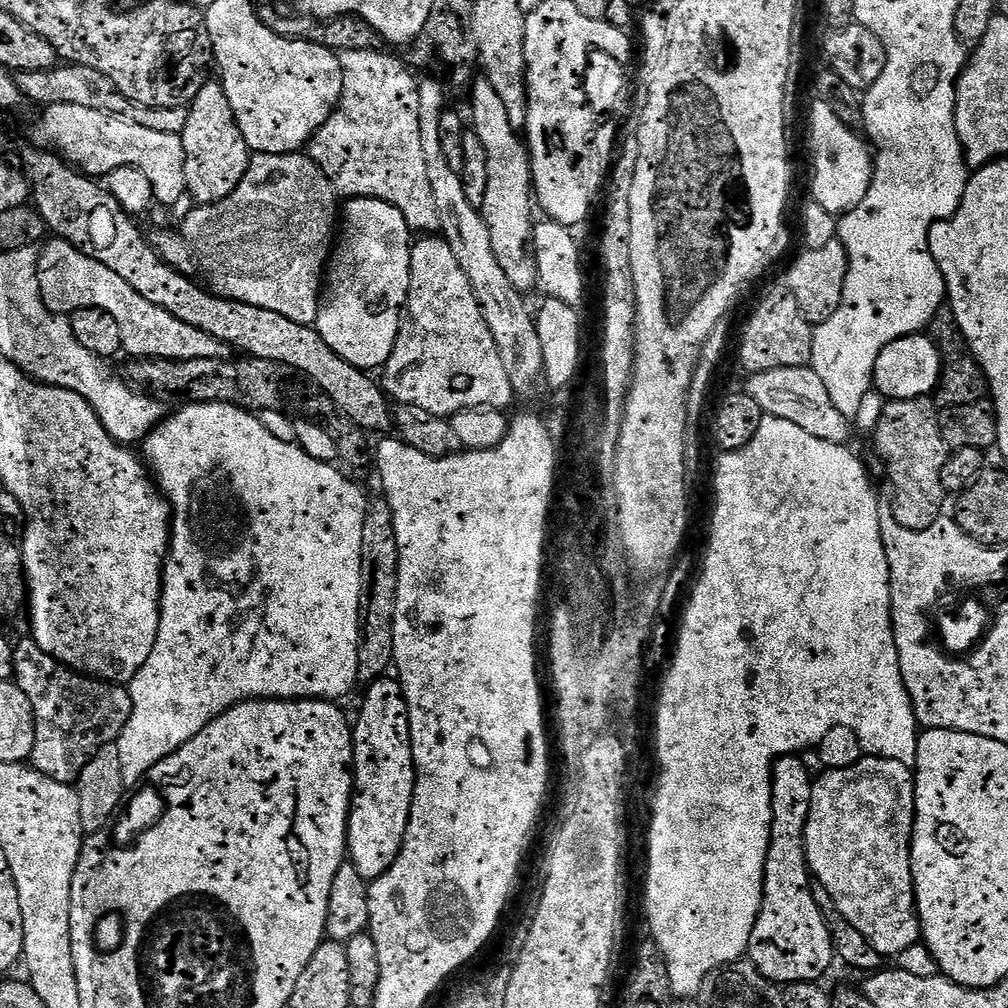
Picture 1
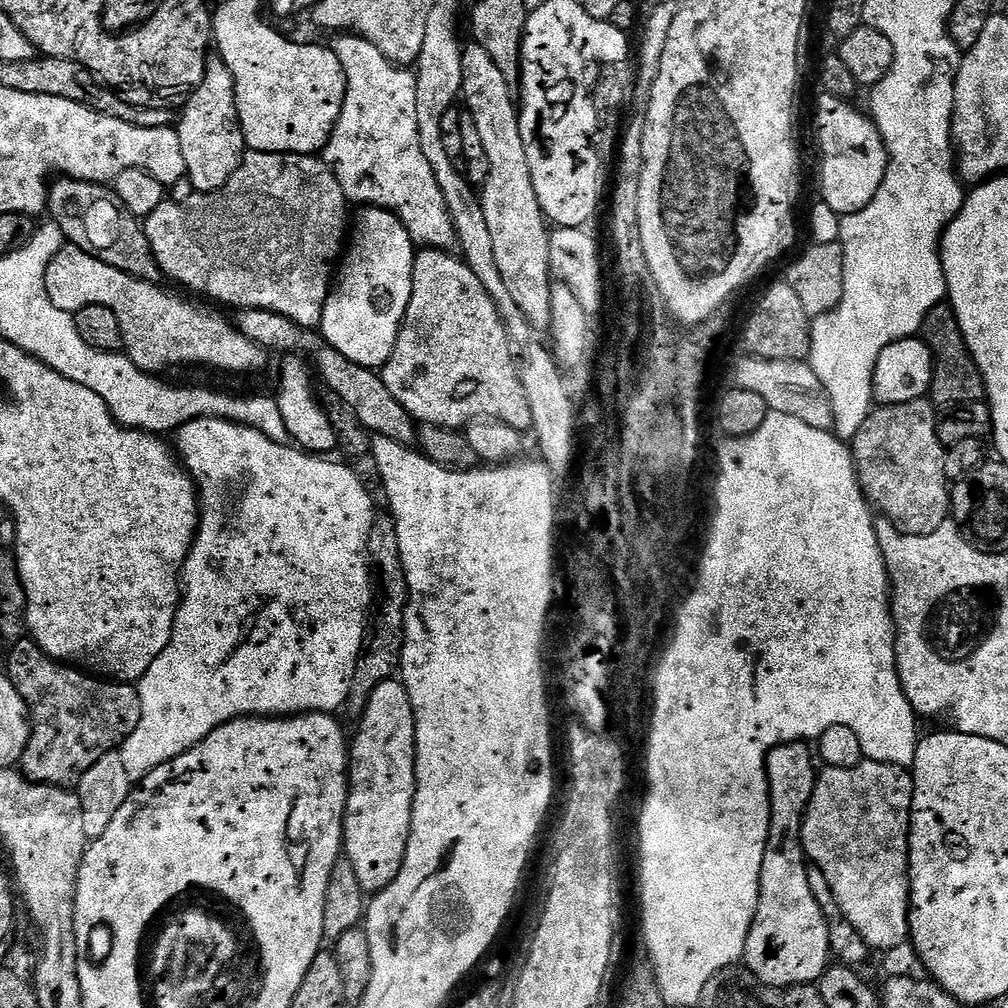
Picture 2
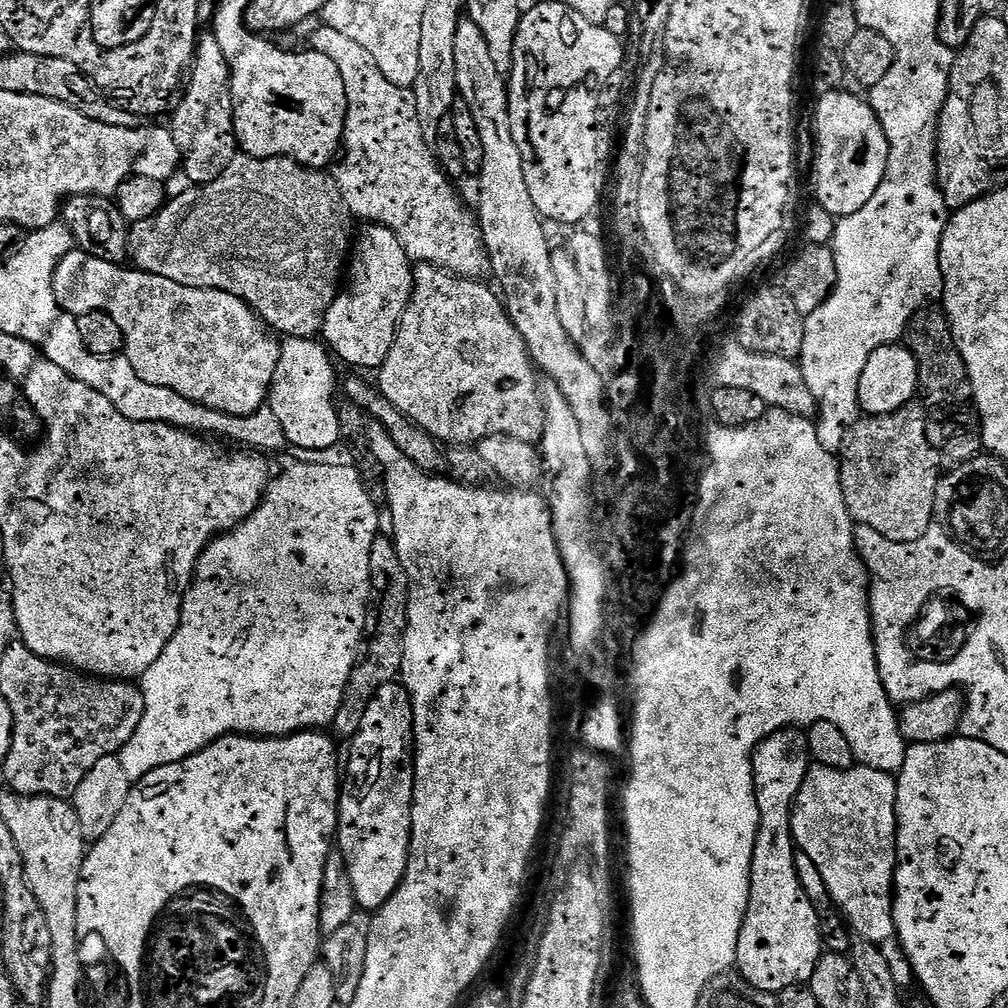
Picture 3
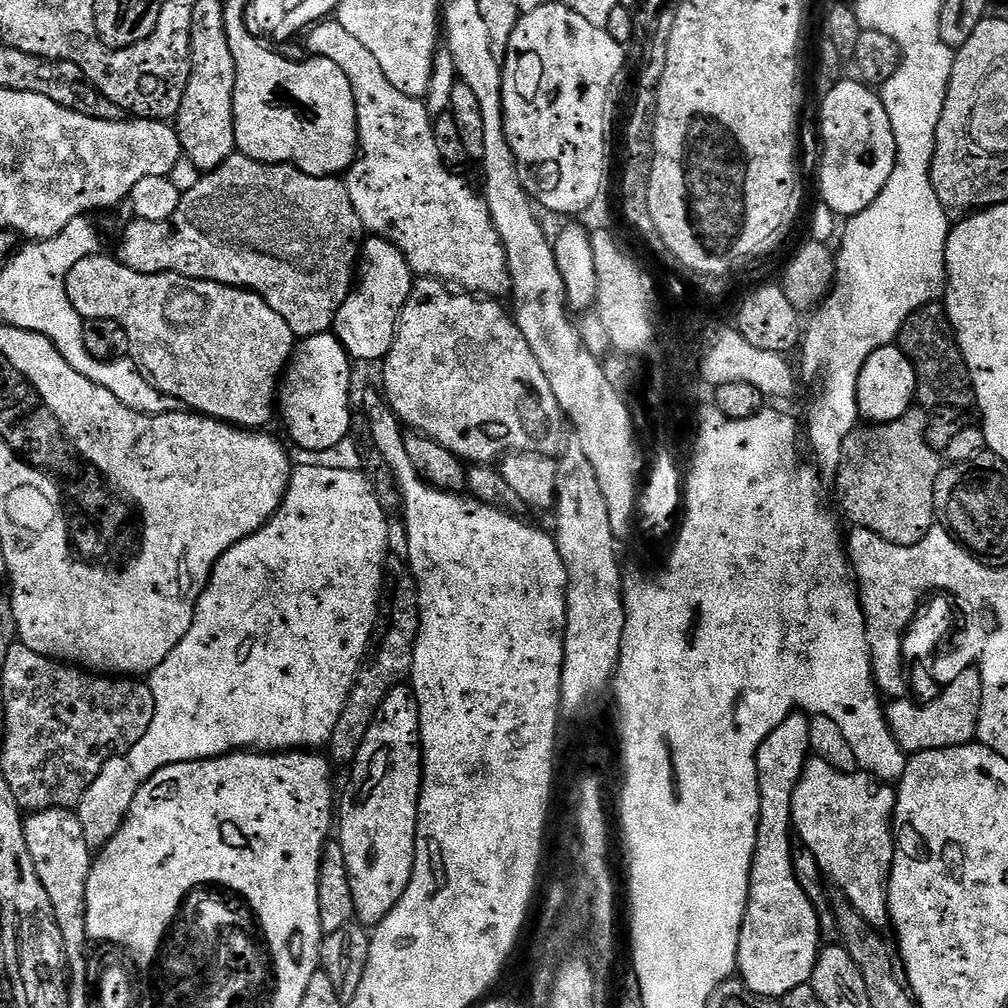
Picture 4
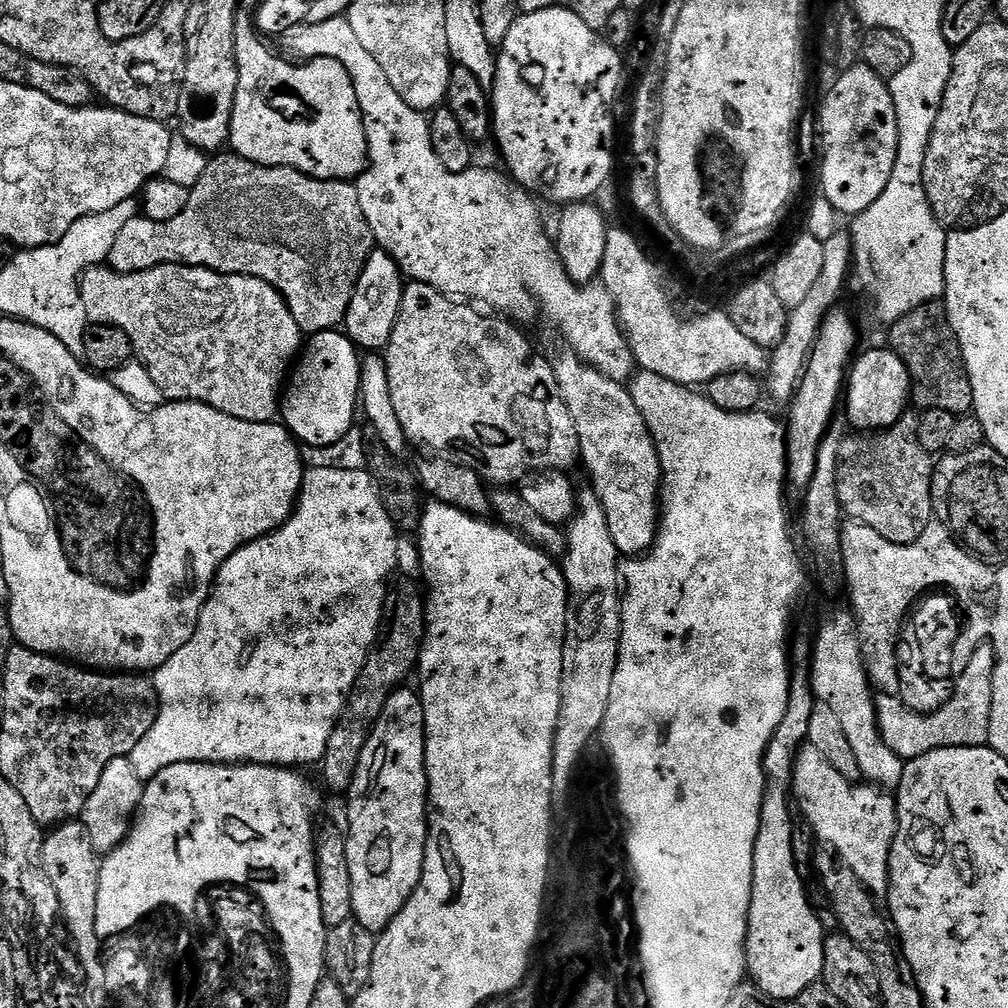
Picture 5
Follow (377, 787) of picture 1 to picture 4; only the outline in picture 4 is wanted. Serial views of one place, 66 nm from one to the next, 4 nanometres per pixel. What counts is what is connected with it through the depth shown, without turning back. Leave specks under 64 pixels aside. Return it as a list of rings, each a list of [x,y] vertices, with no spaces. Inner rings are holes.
[[[401,682],[389,688],[386,698],[372,724],[366,730],[366,738],[350,765],[352,781],[344,801],[338,804],[338,828],[340,824],[340,852],[352,879],[350,899],[356,907],[356,916],[364,926],[380,923],[402,898],[406,886],[412,881],[412,868],[416,865],[416,815],[422,783],[422,749],[420,746],[420,711],[416,694],[407,683]]]

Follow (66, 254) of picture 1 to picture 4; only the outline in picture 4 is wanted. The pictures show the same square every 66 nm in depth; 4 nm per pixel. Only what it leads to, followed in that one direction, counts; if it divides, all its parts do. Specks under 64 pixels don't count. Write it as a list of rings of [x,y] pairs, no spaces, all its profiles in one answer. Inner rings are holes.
[[[97,254],[94,256],[87,256],[82,258],[74,267],[68,271],[68,277],[64,280],[64,285],[66,286],[66,294],[70,298],[70,302],[74,306],[74,310],[78,310],[78,314],[84,317],[85,320],[117,320],[120,323],[120,328],[128,336],[128,346],[127,351],[132,352],[131,363],[151,382],[154,387],[156,387],[162,394],[166,394],[177,400],[185,409],[191,410],[202,416],[211,416],[213,420],[223,420],[225,424],[230,424],[233,426],[239,426],[245,430],[260,430],[265,426],[263,424],[268,424],[272,420],[272,408],[274,412],[274,401],[278,396],[278,385],[281,382],[282,373],[285,370],[285,365],[288,364],[292,349],[294,347],[294,337],[290,326],[282,318],[282,314],[278,314],[272,309],[271,303],[266,299],[263,300],[258,293],[252,292],[256,290],[249,290],[244,286],[233,286],[230,284],[219,284],[218,282],[210,282],[209,280],[195,280],[194,278],[186,278],[185,276],[179,276],[176,272],[155,272],[154,274],[146,274],[145,272],[139,272],[138,270],[130,270],[126,265],[120,263],[119,259],[113,258],[112,260],[105,254]]]

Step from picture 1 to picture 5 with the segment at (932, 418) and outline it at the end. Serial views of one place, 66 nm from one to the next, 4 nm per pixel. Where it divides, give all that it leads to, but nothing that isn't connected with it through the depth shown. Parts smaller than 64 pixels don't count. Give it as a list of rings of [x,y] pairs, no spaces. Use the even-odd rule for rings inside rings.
[[[901,417],[894,427],[881,429],[871,434],[852,434],[850,438],[837,443],[837,496],[843,515],[853,523],[870,526],[872,530],[892,536],[893,542],[912,542],[912,536],[919,535],[920,528],[927,525],[923,520],[916,520],[912,512],[924,512],[924,476],[933,463],[931,455],[921,450],[915,443],[915,419]],[[916,444],[916,445],[915,445]],[[912,447],[912,459],[906,448]]]

